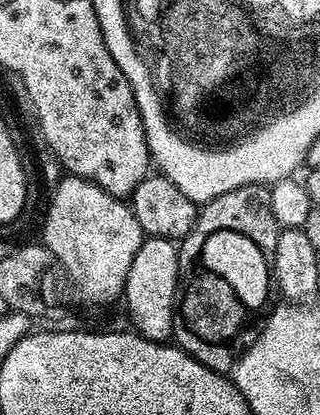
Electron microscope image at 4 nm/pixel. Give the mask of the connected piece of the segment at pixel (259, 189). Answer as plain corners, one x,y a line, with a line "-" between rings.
244,185
214,197
211,202
205,203
198,213
196,224
188,236
179,241
177,256
177,272
179,277
188,278
193,275
194,264
199,261
204,242
208,236
220,230
232,230
248,236
268,261
273,261
276,250
276,240
280,227
275,217
272,216
271,198
267,185

